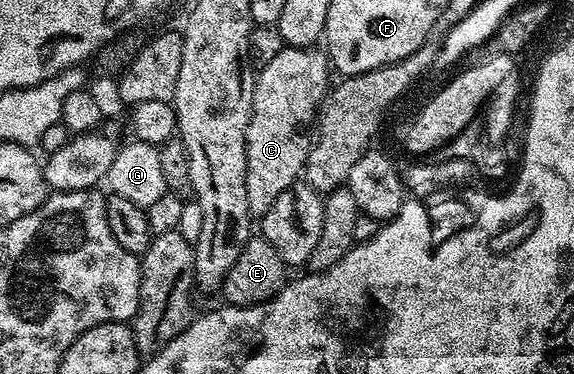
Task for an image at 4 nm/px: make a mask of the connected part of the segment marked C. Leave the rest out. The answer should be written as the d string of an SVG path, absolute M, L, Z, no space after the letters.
M285 46L282 49L262 66L261 73L256 73L251 122L245 131L247 206L257 218L275 206L275 198L279 198L283 190L302 179L321 101L331 88L331 65L324 51L316 47Z

